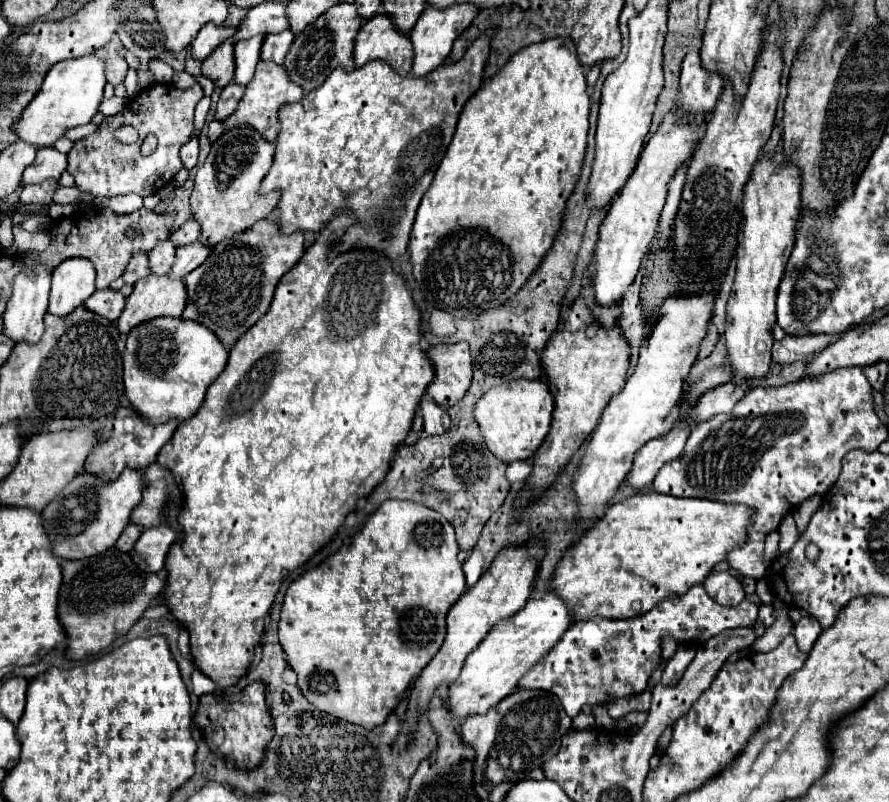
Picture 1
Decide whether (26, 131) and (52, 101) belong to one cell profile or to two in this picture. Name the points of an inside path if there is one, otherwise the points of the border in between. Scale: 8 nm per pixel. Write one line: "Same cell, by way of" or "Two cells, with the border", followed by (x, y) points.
Same cell, by way of (40, 108)

